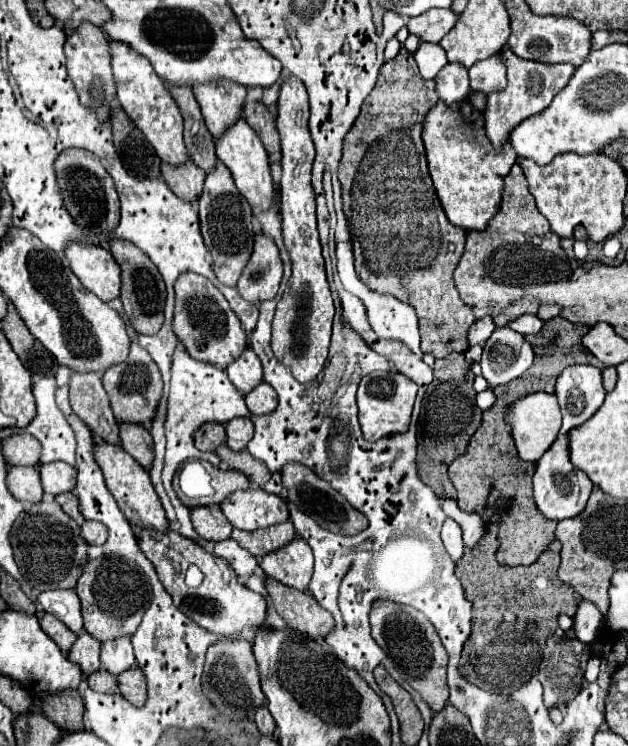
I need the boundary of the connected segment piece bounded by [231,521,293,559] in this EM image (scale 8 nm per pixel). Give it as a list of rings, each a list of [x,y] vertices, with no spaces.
[[[283,521],[281,525],[271,525],[271,527],[255,529],[255,531],[233,529],[231,537],[237,543],[241,543],[251,555],[261,559],[263,555],[279,549],[281,545],[287,545],[293,539],[293,523]]]

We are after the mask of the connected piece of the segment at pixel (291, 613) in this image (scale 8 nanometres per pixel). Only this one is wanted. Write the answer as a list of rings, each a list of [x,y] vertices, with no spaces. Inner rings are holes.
[[[271,577],[265,579],[265,589],[289,627],[307,633],[309,637],[325,637],[333,629],[333,617],[309,593],[287,587]]]

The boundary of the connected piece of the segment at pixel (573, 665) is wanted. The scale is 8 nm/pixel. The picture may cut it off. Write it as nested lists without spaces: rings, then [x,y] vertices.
[[[549,635],[547,637],[547,647],[543,651],[543,661],[539,665],[539,681],[545,689],[545,705],[563,705],[565,701],[571,701],[577,691],[581,691],[583,685],[583,675],[585,675],[585,665],[587,659],[591,657],[589,645],[567,637],[567,635]]]

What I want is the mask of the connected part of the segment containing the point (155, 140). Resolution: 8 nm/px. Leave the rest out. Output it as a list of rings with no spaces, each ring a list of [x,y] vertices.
[[[111,41],[111,65],[117,87],[117,99],[121,107],[143,131],[143,135],[153,145],[157,155],[171,165],[179,165],[181,161],[187,161],[189,155],[183,143],[183,117],[165,81],[157,77],[157,73],[153,71],[153,67],[145,57],[141,57],[137,51],[129,49],[127,45],[121,45],[119,41]]]

